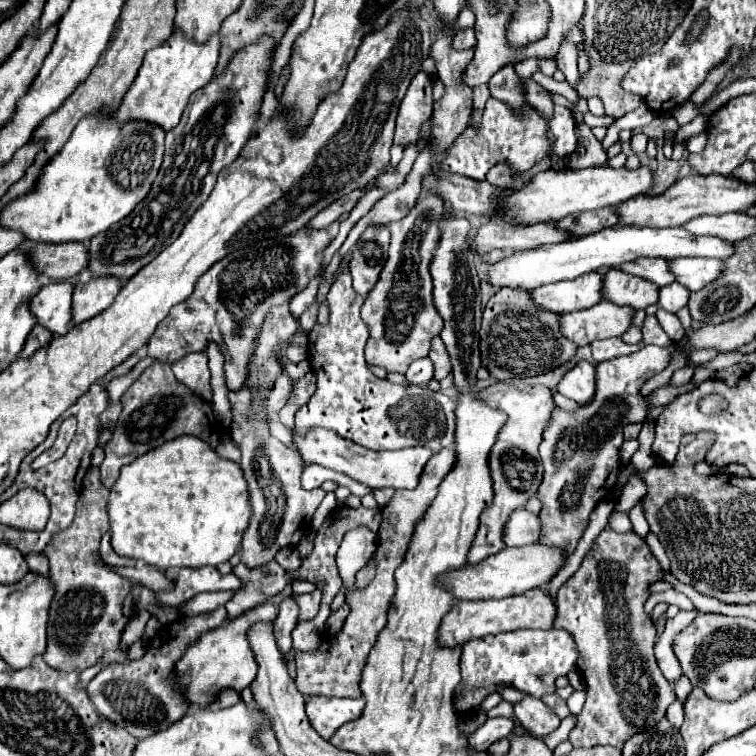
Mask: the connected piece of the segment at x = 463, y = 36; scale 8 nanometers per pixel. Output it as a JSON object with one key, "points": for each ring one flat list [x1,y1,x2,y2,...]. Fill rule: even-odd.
{"points":[[456,30,456,36,454,36,454,44,452,44,456,50,466,50,466,48,474,48,476,46,476,36,474,36,474,30]]}

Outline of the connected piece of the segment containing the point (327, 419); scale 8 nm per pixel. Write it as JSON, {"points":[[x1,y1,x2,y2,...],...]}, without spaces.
{"points":[[340,274,328,292,328,322,316,322,308,332,308,362,316,376,316,392,312,398,296,412,296,432,306,434,312,428,326,428,342,438,348,438,370,450,400,450,408,446,428,446,434,452,454,444,454,400,442,392,434,392,428,386,400,386,380,380,372,374,364,360,364,346,368,338,368,328,360,318,364,298,354,292,350,274]]}

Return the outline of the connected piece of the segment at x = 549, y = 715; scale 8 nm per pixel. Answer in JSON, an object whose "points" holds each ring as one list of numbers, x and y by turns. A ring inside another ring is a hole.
{"points":[[524,696,514,704,514,716,534,738,544,738,560,726,560,718,540,698]]}

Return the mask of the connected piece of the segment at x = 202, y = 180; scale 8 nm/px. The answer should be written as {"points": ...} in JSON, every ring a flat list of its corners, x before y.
{"points":[[260,38,256,44,236,52,224,74,192,94,180,124,166,132,164,162,150,194,134,208,134,214,114,224,106,234,92,238,88,268,94,276,128,280,180,236,184,224,210,196,220,170,238,158,242,146,256,130,270,52,272,40]]}

